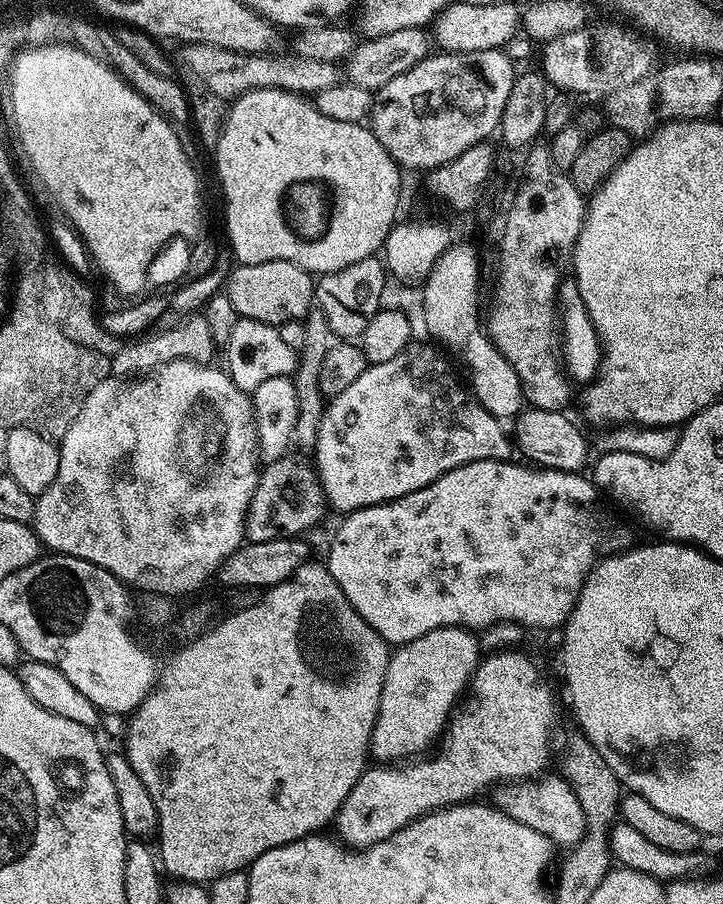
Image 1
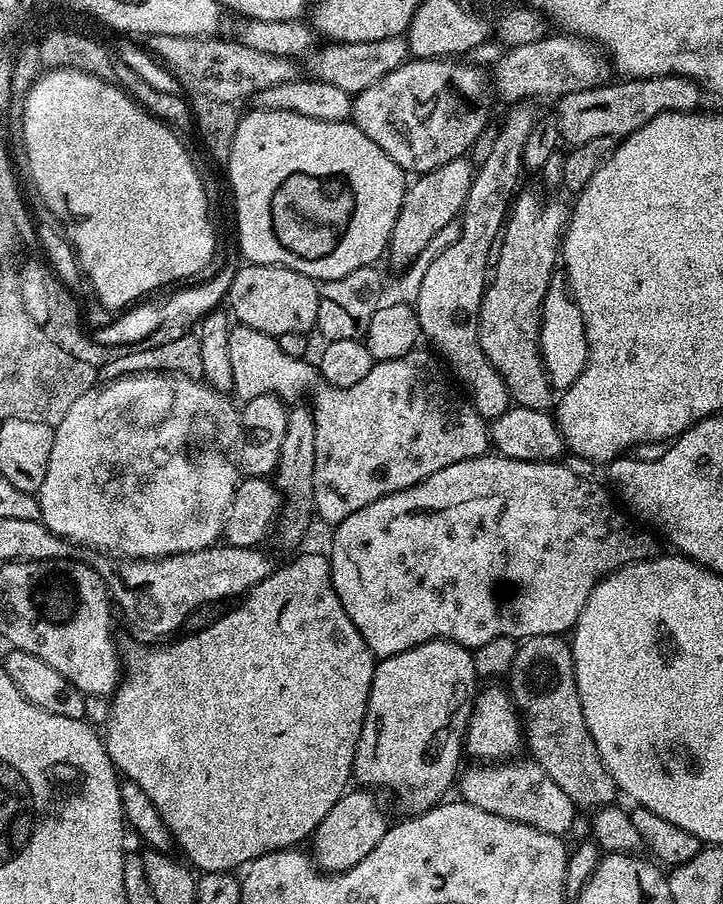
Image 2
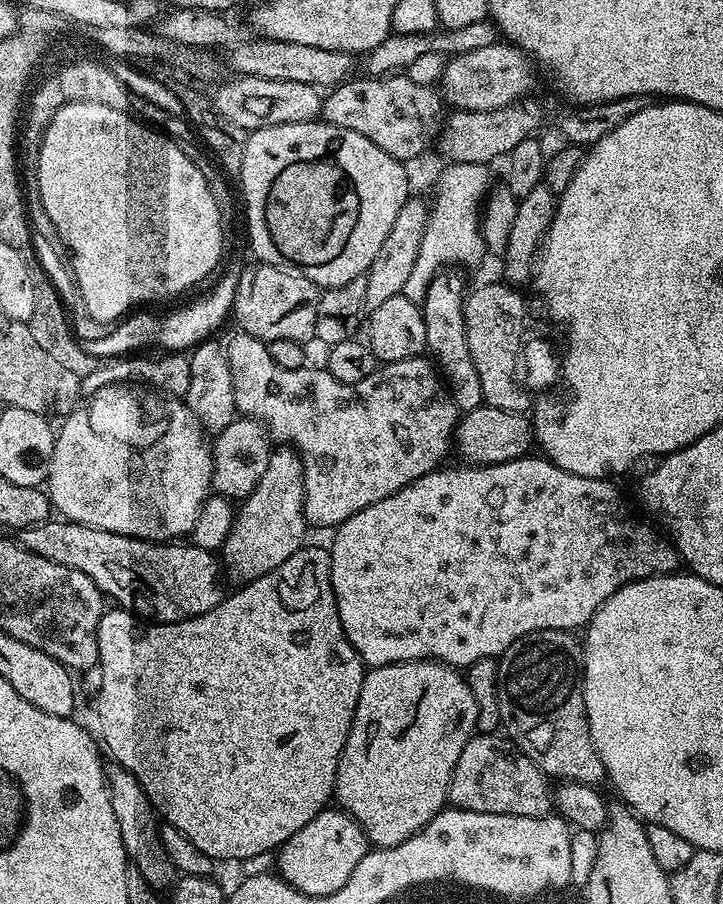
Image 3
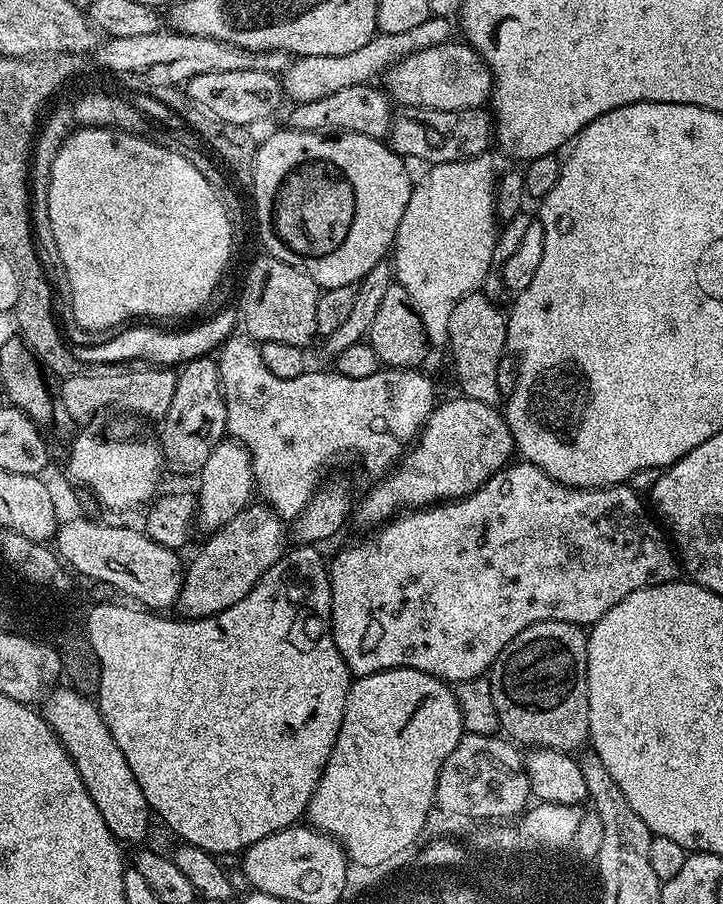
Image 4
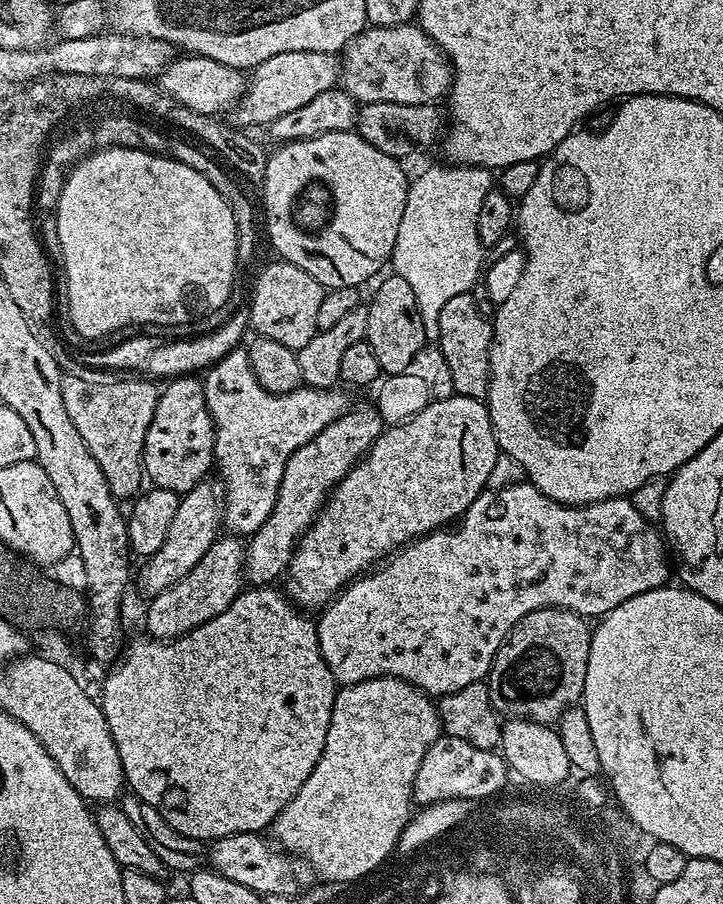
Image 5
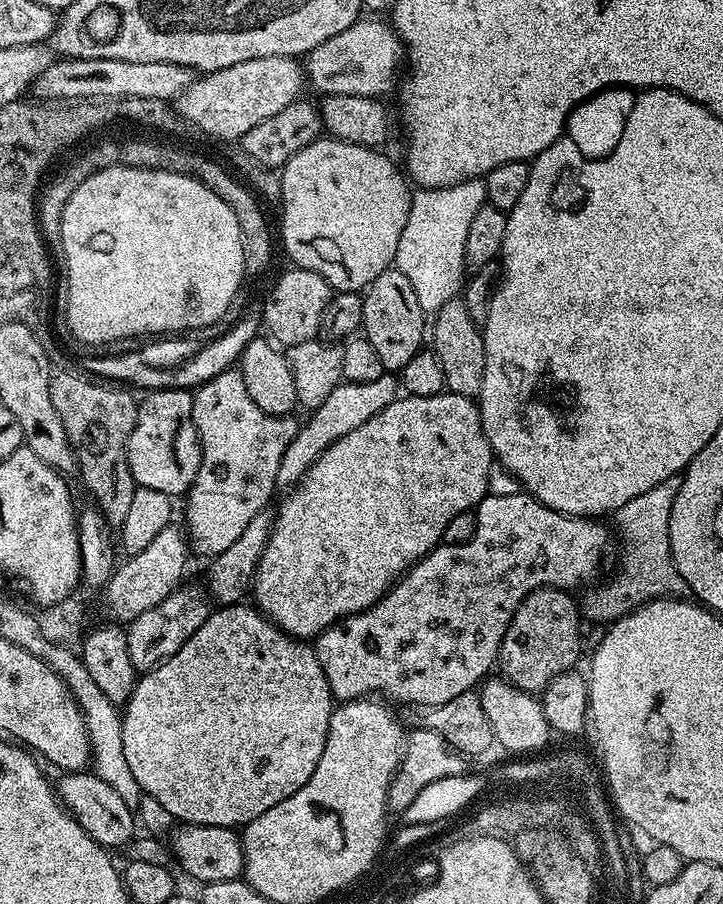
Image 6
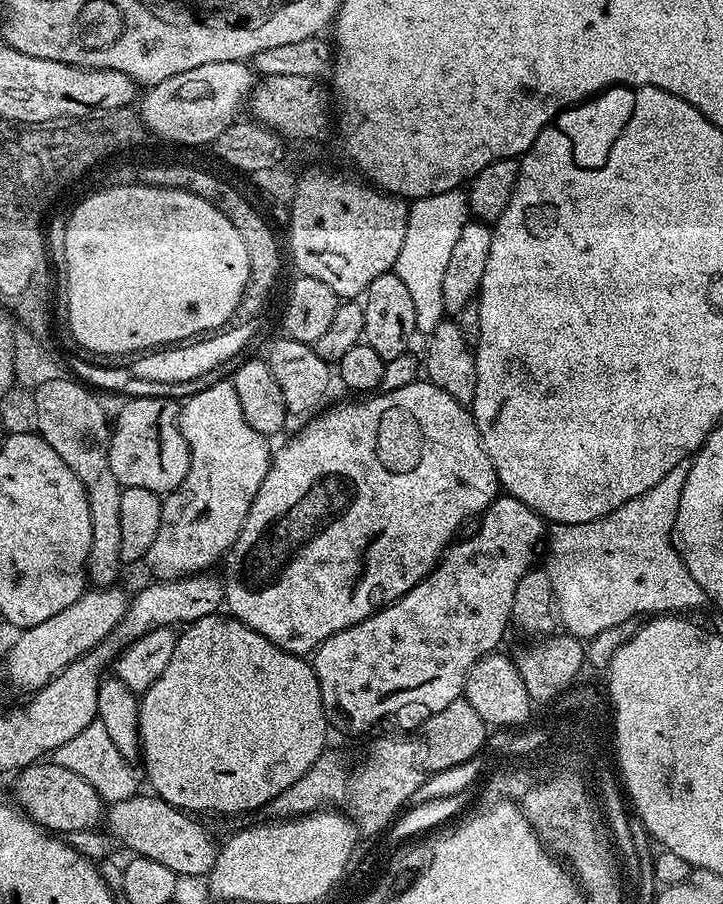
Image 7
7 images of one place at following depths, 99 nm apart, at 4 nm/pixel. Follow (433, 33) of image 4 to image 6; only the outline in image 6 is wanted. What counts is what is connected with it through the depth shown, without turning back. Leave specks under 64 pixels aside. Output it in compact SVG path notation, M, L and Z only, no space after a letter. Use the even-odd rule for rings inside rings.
M290 56L250 58L250 62L238 62L217 72L203 73L174 101L174 107L183 123L185 120L193 124L198 131L216 140L238 142L246 130L254 130L258 122L266 122L266 118L301 99L303 88L306 88L306 77L299 59Z

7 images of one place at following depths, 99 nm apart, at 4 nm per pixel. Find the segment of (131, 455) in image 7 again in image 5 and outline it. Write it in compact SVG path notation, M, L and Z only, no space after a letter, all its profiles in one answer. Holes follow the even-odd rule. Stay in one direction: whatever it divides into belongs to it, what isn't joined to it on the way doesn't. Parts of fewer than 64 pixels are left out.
M195 375L177 376L163 385L150 430L146 430L144 443L144 474L155 487L171 492L186 493L194 486L205 483L208 471L214 468L214 422L206 406L203 379Z

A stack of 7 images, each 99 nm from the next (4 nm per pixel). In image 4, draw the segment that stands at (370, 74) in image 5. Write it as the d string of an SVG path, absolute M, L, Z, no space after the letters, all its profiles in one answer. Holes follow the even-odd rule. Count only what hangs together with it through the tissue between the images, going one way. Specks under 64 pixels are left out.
M456 43L430 46L430 50L418 50L396 61L382 77L389 97L409 108L466 110L487 105L492 94L492 72L471 44Z

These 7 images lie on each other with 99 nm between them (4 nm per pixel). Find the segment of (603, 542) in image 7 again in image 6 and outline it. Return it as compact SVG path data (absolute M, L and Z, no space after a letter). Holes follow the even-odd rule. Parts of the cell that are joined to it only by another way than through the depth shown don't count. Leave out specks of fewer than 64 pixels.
M680 476L666 478L666 482L658 482L654 490L646 490L646 494L638 494L638 498L630 498L626 506L614 513L616 528L624 539L620 569L616 576L609 578L608 584L597 583L588 590L593 592L583 593L582 616L585 621L597 620L603 626L608 626L631 614L635 608L647 604L649 600L684 598L689 595L686 582L674 566L670 550L670 510L674 510L674 498L678 498L680 481Z

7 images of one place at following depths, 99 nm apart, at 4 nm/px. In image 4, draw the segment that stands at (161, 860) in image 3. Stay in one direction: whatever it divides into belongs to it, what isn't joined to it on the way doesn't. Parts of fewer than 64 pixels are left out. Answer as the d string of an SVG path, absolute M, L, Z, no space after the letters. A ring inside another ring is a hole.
M53 687L43 697L44 721L51 726L56 739L70 754L110 834L125 845L142 843L148 836L148 827L151 826L152 820L154 821L153 813L142 794L142 786L138 786L122 750L118 750L118 742L114 742L114 734L110 734L110 726L106 726L99 707L75 688L60 687Z

